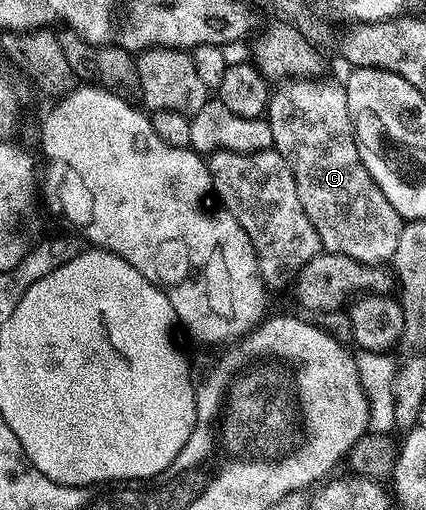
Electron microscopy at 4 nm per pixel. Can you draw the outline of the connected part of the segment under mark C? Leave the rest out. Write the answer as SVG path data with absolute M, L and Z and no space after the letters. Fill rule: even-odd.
M293 79L272 90L267 120L273 136L273 148L283 155L295 175L299 203L303 203L303 211L307 219L311 219L324 252L347 255L364 265L380 266L392 262L403 219L395 207L387 203L387 195L379 191L375 179L371 179L367 167L363 167L363 159L359 159L344 84L337 82L336 85L333 81L323 80Z

